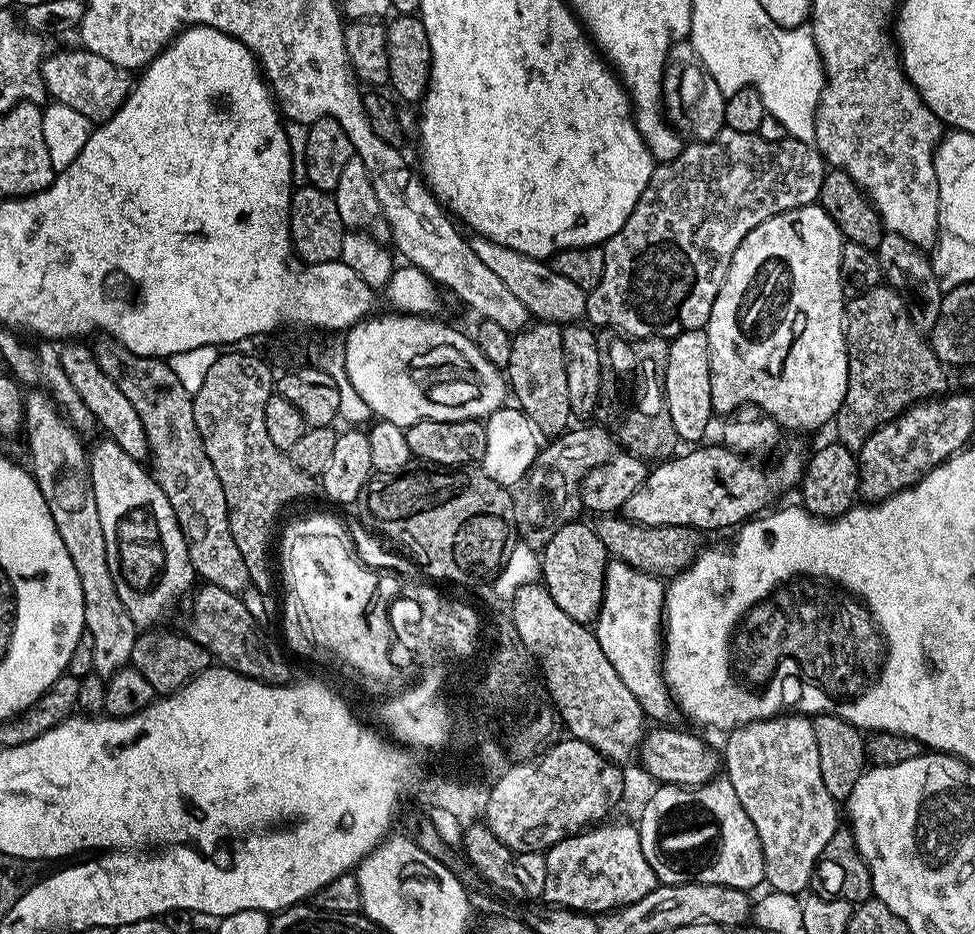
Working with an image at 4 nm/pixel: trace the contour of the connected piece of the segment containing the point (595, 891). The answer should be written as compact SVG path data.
M608 823L566 836L544 852L546 886L543 899L549 905L587 910L592 914L606 913L617 906L638 902L657 886L656 875L646 862L646 854L642 854L639 827L635 823Z

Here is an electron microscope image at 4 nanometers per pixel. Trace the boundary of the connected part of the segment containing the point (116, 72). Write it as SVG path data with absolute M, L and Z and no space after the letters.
M87 50L80 52L56 52L45 55L40 66L40 76L44 79L47 95L57 104L70 106L70 110L78 110L78 114L86 114L93 122L109 120L124 104L134 83L129 69L114 66L114 62L106 62L106 58L98 58L98 54Z

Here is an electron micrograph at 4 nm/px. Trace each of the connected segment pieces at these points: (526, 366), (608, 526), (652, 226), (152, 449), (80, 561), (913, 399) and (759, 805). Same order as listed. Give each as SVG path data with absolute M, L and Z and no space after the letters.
M532 322L515 333L510 346L506 379L514 400L516 396L515 403L521 412L528 415L541 437L555 438L569 427L568 420L573 419L573 414L570 386L566 386L566 358L562 346L561 325Z
M606 514L595 525L596 532L602 542L608 547L609 553L615 559L626 562L638 570L648 572L652 576L671 578L678 572L683 572L701 551L701 533L694 528L679 528L678 526L646 526L636 524L620 514Z
M725 127L713 140L689 143L682 150L682 154L678 154L678 158L661 163L653 171L646 190L642 190L642 194L638 198L630 218L626 218L622 230L618 230L618 234L614 234L609 240L604 241L602 245L604 257L606 258L606 270L602 270L602 282L598 282L598 286L588 293L587 323L595 326L597 329L613 328L616 331L613 333L623 334L625 337L638 340L645 340L647 336L671 338L690 330L703 329L710 318L710 310L714 306L714 298L718 298L718 290L728 273L728 267L732 261L734 250L738 250L742 238L746 238L746 234L750 234L750 230L754 230L762 222L766 222L778 214L819 201L820 191L822 190L822 178L826 171L824 157L816 151L811 143L791 138L783 139L773 138L764 140L757 133L742 134L738 130L730 130Z
M101 335L97 340L100 341L93 343L91 349L98 366L108 375L110 382L114 382L114 386L118 386L118 390L122 390L122 394L130 398L130 406L134 406L134 410L138 410L138 418L142 418L142 426L148 439L152 476L158 482L162 494L170 498L170 506L188 543L188 553L197 577L204 584L213 584L227 592L243 593L243 588L247 589L250 584L246 562L242 562L242 553L234 543L234 534L230 534L228 507L222 482L218 482L218 474L206 454L204 438L194 422L193 393L188 392L182 382L178 382L174 370L170 370L170 366L163 359L134 354L126 350L126 346L119 344L113 336Z
M32 390L27 393L24 401L24 425L26 433L28 432L28 448L32 451L32 464L30 463L32 477L36 480L38 490L42 490L42 498L46 498L46 506L50 506L50 518L54 518L54 526L74 562L74 570L78 570L78 582L82 582L84 626L94 638L92 667L97 675L111 678L131 661L138 629L130 618L126 606L122 606L122 598L118 598L118 590L110 574L110 562L106 562L106 538L102 538L98 502L94 502L92 476L88 473L89 453L86 451L86 444L84 448L83 442L80 441L81 433L68 423L68 417L60 411L56 401L43 390Z
M890 287L870 288L867 292L853 295L847 301L844 317L844 340L848 343L848 385L846 398L836 411L835 439L847 448L858 450L884 424L899 418L907 408L922 400L939 398L949 391L949 369L936 357L925 333L912 320L909 305Z
M781 714L731 729L727 736L729 738L724 748L722 747L724 774L734 787L734 792L738 794L742 810L750 814L754 830L758 830L758 838L762 842L767 887L773 892L785 892L791 896L803 893L811 885L812 871L816 869L822 850L826 850L826 842L834 838L838 827L838 801L828 793L825 782L822 781L818 742L812 720L804 714Z

